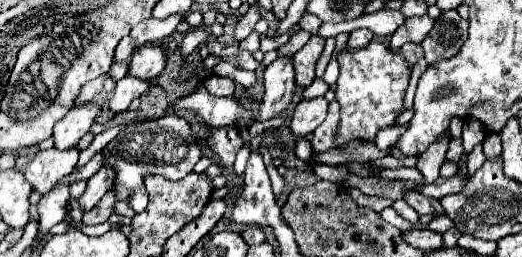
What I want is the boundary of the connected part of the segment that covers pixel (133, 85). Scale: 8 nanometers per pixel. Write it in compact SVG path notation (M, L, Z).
M124 76L122 80L116 82L114 94L108 100L108 108L112 112L124 112L124 110L128 110L128 106L132 104L134 98L140 98L150 88L152 88L152 82L148 82L148 80L140 80L140 78L134 78L134 76Z

